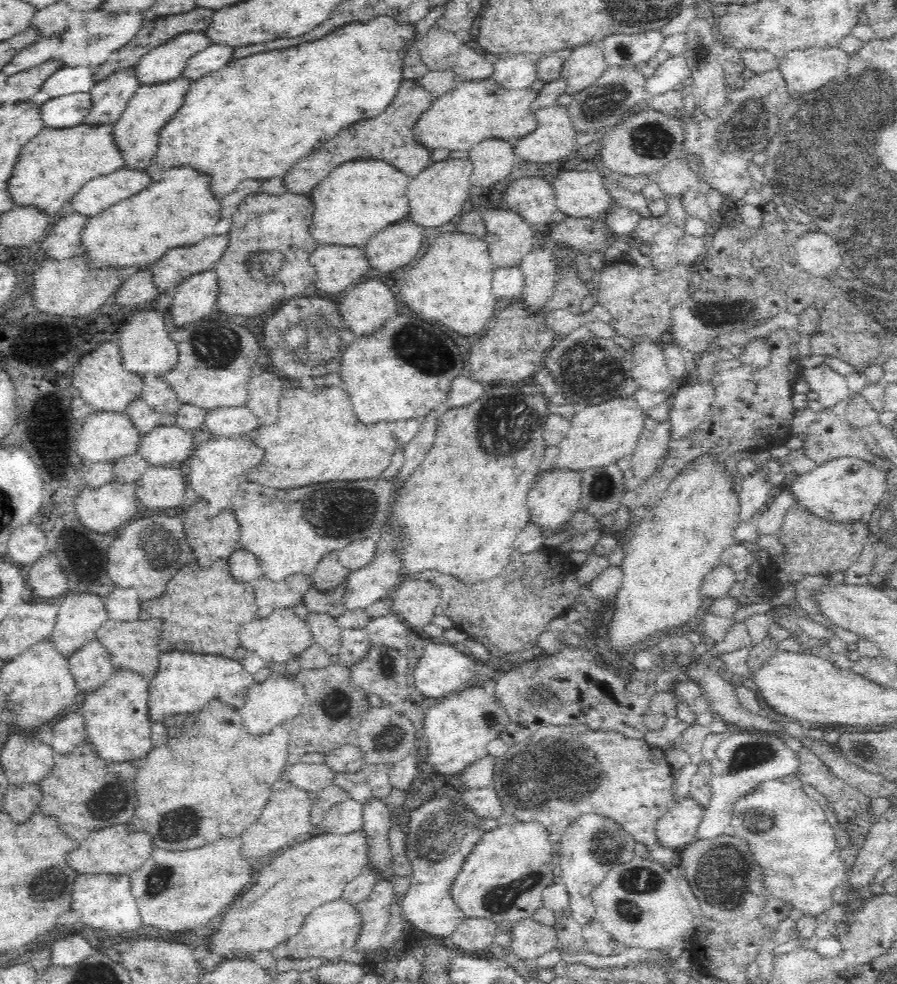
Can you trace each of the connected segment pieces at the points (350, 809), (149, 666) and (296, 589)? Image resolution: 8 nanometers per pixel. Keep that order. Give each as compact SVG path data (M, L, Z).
M348 798L344 802L332 806L325 814L320 828L322 831L331 831L335 834L350 834L350 832L363 830L363 804Z
M160 618L133 622L115 622L115 620L108 619L96 631L95 638L109 654L109 659L115 671L124 669L135 672L150 683L159 669L161 650L158 648L158 640L162 627L163 621Z
M301 574L288 576L288 579L278 584L268 580L258 580L258 586L254 590L257 618L268 618L274 610L280 610L280 608L298 606L312 586L312 578Z

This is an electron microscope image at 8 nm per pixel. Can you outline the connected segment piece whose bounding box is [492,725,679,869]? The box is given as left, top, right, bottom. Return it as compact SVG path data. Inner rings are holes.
M580 725L548 726L540 729L527 740L515 744L503 755L494 758L492 787L496 790L500 802L504 804L506 814L514 816L518 822L538 822L548 834L556 832L562 835L582 814L596 814L600 818L610 818L612 822L620 824L635 843L640 842L646 846L649 858L662 863L668 869L676 863L678 851L660 843L660 837L656 833L658 820L678 801L672 791L675 775L666 759L664 749L651 745L645 739L626 738L620 733L589 732ZM576 782L580 786L578 790L574 790Z

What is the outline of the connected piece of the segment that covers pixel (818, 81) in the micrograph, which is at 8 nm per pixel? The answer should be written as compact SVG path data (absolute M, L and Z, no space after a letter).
M839 47L792 50L779 59L779 68L788 88L801 94L802 92L814 92L822 86L830 86L835 78L840 79L848 72L849 66L850 57Z

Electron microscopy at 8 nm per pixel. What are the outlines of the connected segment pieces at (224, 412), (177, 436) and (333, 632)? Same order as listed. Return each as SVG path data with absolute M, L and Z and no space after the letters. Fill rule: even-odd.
M247 406L214 408L206 414L204 431L213 439L232 439L249 435L260 424Z
M175 424L158 425L141 436L137 454L144 457L149 467L180 469L182 462L192 456L193 436Z
M310 613L304 621L312 635L313 644L330 655L339 654L342 628L337 619Z

